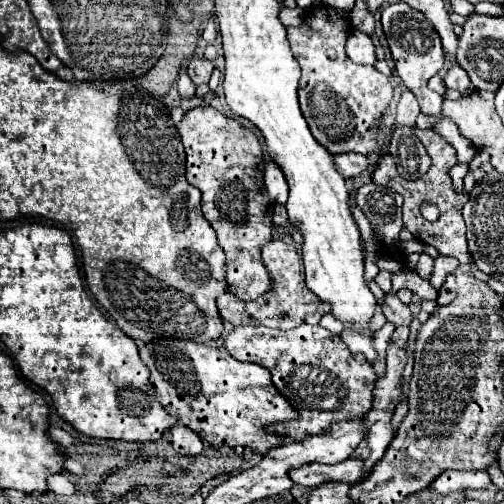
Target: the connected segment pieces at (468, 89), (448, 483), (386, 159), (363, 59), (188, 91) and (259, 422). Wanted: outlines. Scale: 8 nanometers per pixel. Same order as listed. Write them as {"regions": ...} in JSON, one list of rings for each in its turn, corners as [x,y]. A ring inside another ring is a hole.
{"regions":[[[[459,65],[451,67],[443,81],[445,81],[445,85],[447,85],[449,89],[457,89],[457,91],[461,91],[463,95],[473,93],[473,85],[471,85],[471,81],[469,81],[467,73],[463,73],[463,69],[461,69]]],[[[447,470],[431,483],[431,487],[437,493],[445,495],[445,493],[451,493],[451,491],[485,489],[489,483],[491,483],[491,479],[485,471]]],[[[413,127],[413,131],[417,133],[417,137],[423,141],[423,145],[427,145],[427,151],[431,155],[432,165],[429,171],[425,174],[425,177],[421,179],[421,183],[409,183],[405,181],[403,177],[399,177],[395,165],[393,165],[393,157],[389,155],[389,151],[385,151],[381,155],[381,161],[377,163],[375,171],[373,171],[373,183],[377,185],[383,185],[383,187],[391,187],[395,189],[397,193],[403,195],[405,203],[403,203],[403,225],[415,235],[415,239],[419,239],[421,243],[427,243],[427,245],[433,245],[439,249],[441,255],[445,257],[457,257],[461,261],[461,267],[467,267],[469,263],[473,263],[471,255],[469,255],[469,249],[467,249],[467,239],[465,239],[465,225],[463,225],[463,217],[461,217],[461,209],[467,201],[467,191],[461,189],[457,191],[451,183],[451,177],[449,177],[449,171],[451,167],[457,163],[455,161],[455,149],[451,149],[451,145],[447,145],[447,141],[443,141],[443,137],[439,137],[439,133],[427,129],[417,129]],[[423,201],[429,201],[429,203],[435,203],[441,211],[441,217],[431,223],[424,219],[419,211],[421,203]]],[[[353,29],[347,39],[347,55],[351,61],[363,63],[363,65],[373,65],[377,61],[371,39],[359,29]]],[[[181,67],[181,69],[179,69],[177,89],[179,89],[179,95],[181,95],[181,97],[193,97],[193,95],[195,95],[195,85],[193,85],[193,81],[189,79],[189,75],[187,75],[187,69],[185,69],[185,67]]],[[[157,339],[143,345],[139,353],[151,371],[149,387],[153,387],[161,407],[215,449],[249,447],[265,455],[285,443],[283,435],[271,433],[267,427],[299,417],[299,411],[275,389],[271,373],[265,367],[241,363],[233,359],[225,347]]]]}

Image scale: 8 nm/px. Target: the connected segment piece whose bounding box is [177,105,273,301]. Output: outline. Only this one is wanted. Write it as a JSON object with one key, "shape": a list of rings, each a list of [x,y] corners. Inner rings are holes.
{"shape":[[[201,105],[187,111],[181,123],[177,125],[177,131],[181,135],[181,143],[187,153],[187,181],[203,193],[201,199],[203,215],[215,229],[217,241],[227,255],[227,285],[239,299],[253,301],[271,287],[271,277],[261,261],[261,247],[269,243],[273,237],[273,221],[271,221],[273,203],[267,201],[267,191],[261,181],[261,169],[257,167],[257,153],[261,153],[261,145],[249,129],[245,129],[239,121],[223,115],[211,105]]]}

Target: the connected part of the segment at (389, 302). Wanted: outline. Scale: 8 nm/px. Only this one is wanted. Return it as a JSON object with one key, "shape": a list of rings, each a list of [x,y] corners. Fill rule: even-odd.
{"shape":[[[385,295],[385,303],[383,303],[383,313],[387,317],[387,321],[393,321],[395,325],[411,325],[411,311],[405,303],[401,303],[395,295]]]}

